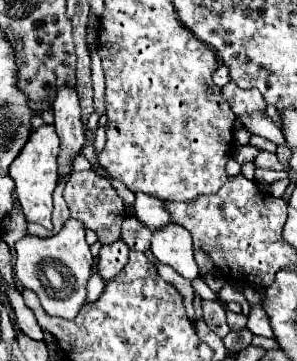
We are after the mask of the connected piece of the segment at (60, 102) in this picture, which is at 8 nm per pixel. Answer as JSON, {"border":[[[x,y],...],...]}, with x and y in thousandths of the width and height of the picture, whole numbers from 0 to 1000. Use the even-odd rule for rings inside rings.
{"border":[[[199,241],[185,252],[178,280],[185,313],[185,357],[205,385],[205,429],[199,429],[199,485],[232,474],[232,452],[273,418],[286,396],[279,335],[273,335],[273,291],[253,241]]]}

